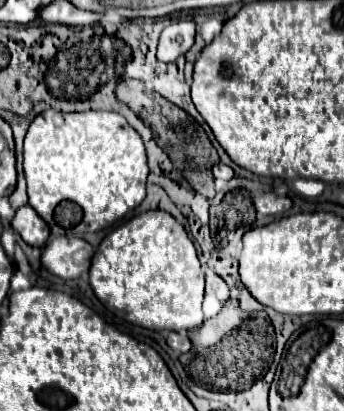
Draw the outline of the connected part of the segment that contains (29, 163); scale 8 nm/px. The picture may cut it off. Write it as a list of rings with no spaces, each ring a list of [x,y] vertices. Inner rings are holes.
[[[54,111],[38,115],[24,139],[24,175],[28,183],[28,203],[50,225],[52,237],[80,237],[112,227],[134,211],[146,197],[146,151],[138,133],[128,121],[112,111],[62,113],[62,125],[56,125]]]

